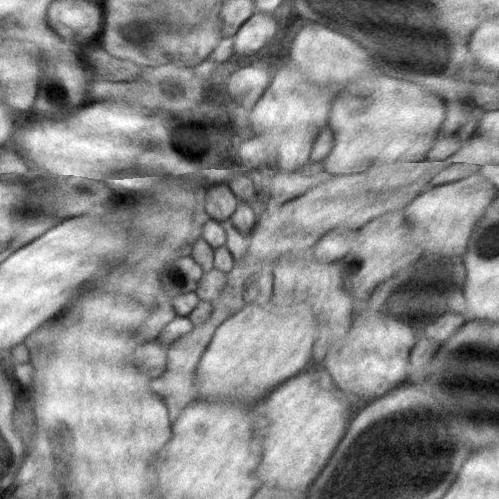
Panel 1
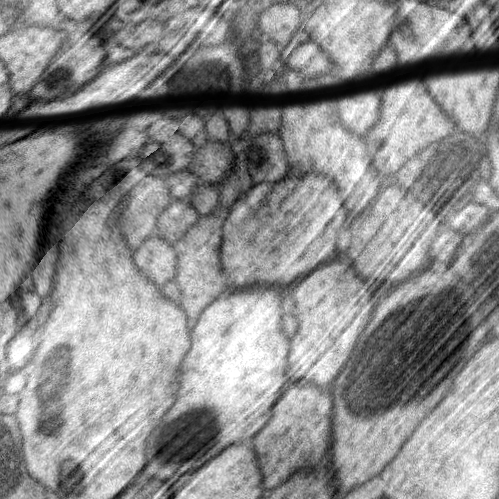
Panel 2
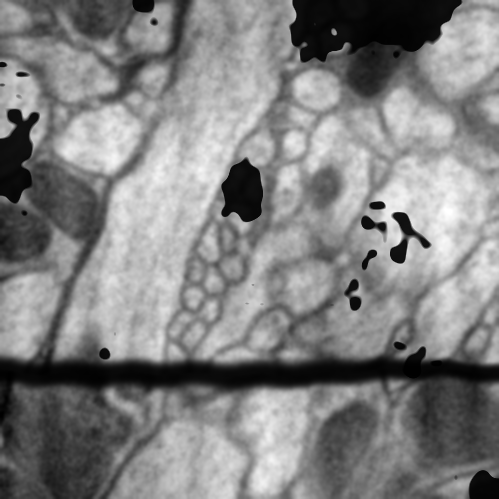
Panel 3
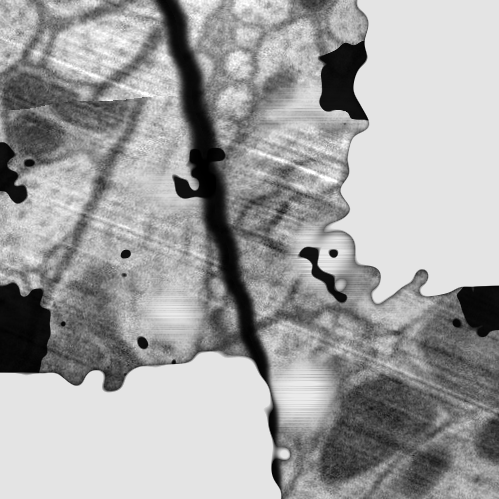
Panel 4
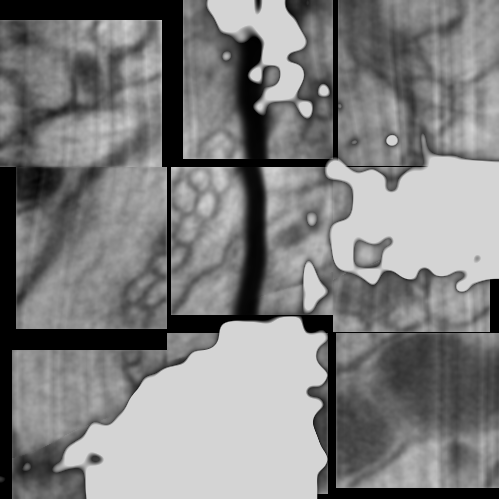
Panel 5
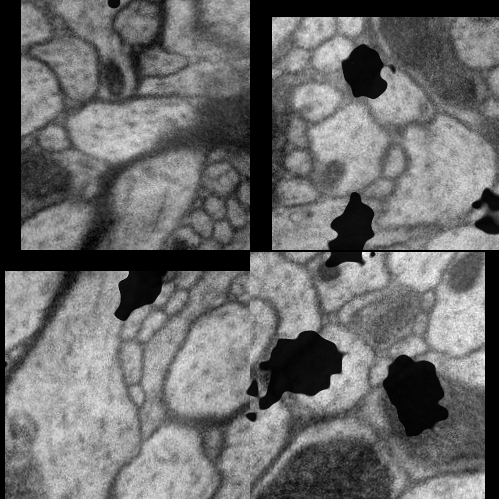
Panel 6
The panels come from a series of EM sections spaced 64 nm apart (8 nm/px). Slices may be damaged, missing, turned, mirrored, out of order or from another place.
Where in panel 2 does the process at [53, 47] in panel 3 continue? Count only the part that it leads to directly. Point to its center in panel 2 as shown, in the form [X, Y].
[26, 51]

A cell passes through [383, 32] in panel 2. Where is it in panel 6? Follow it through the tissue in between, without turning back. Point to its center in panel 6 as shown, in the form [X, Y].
[348, 147]

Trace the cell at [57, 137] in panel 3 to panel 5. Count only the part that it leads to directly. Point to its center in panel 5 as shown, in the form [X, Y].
[76, 143]

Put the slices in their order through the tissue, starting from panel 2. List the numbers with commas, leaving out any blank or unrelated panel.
2, 1, 6, 5, 4, 3

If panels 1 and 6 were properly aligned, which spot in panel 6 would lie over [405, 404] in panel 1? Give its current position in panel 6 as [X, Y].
[353, 426]

